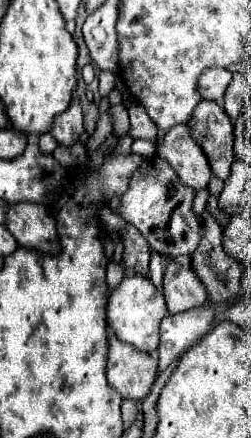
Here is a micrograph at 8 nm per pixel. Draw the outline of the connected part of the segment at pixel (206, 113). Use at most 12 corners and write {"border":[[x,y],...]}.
{"border":[[201,99],[191,137],[213,175],[227,179],[235,161],[233,123],[223,105]]}

